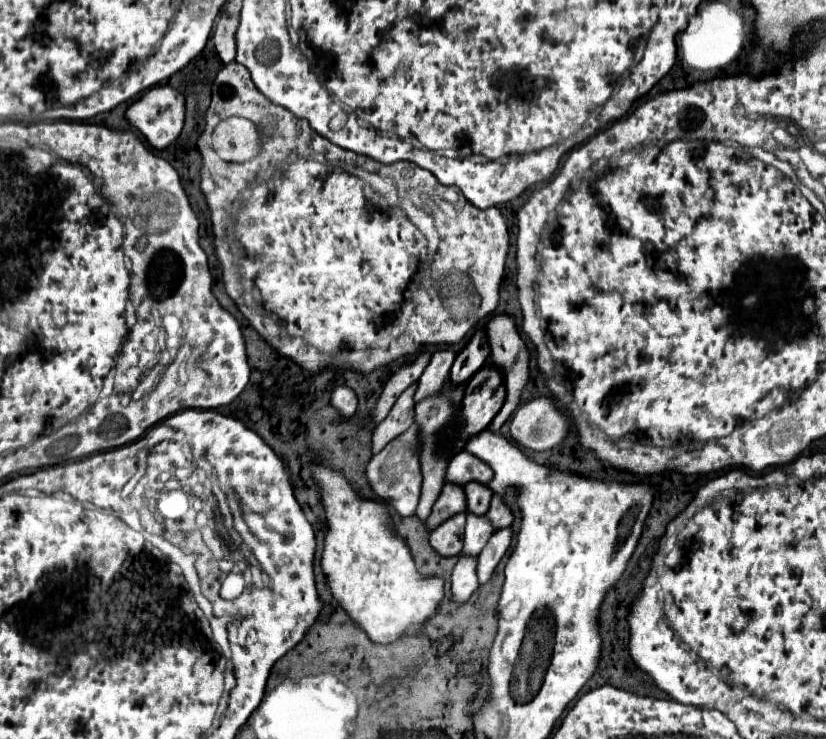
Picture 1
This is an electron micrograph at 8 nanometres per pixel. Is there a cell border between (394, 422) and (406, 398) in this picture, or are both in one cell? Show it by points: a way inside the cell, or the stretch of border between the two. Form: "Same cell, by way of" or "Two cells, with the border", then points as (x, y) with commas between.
Same cell, by way of (400, 427)

